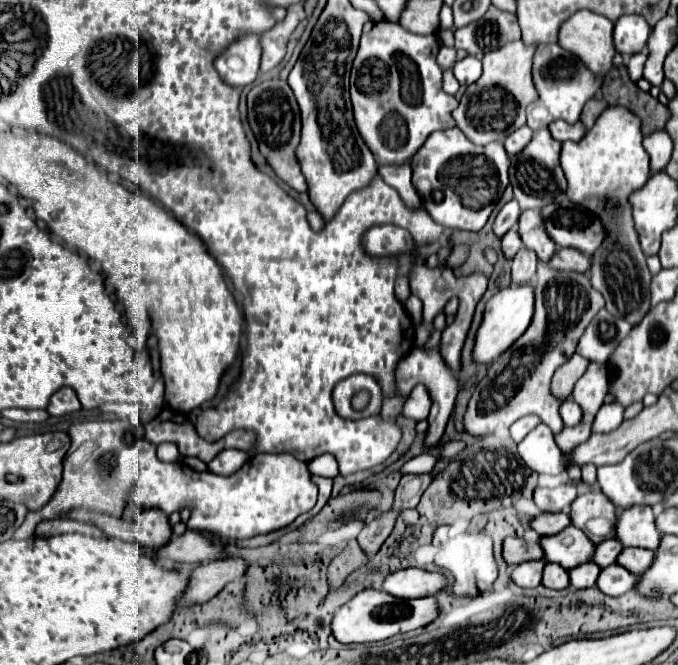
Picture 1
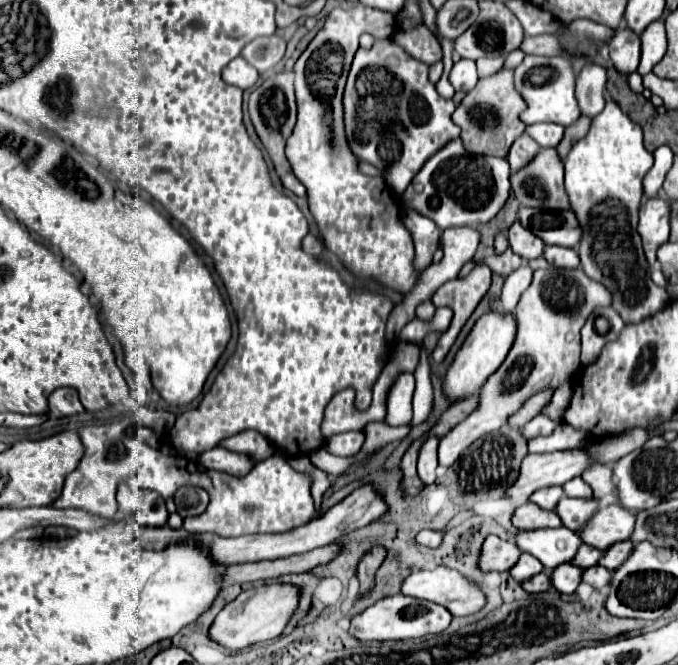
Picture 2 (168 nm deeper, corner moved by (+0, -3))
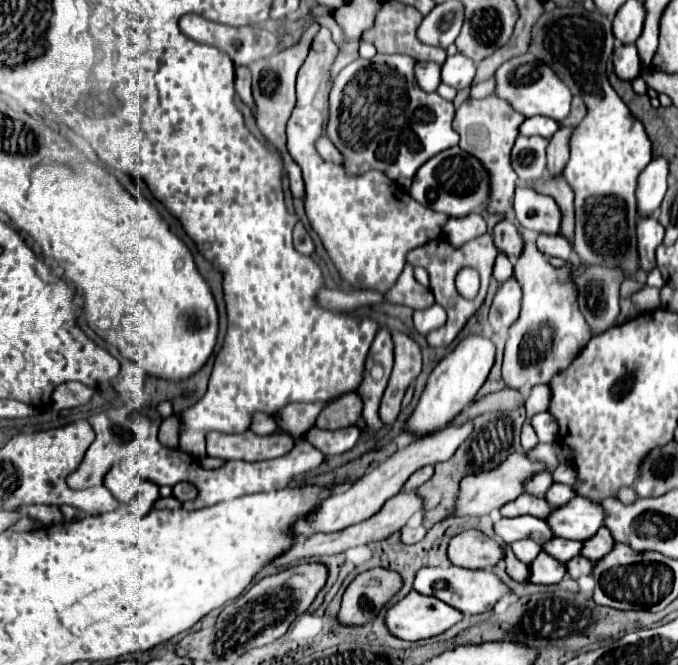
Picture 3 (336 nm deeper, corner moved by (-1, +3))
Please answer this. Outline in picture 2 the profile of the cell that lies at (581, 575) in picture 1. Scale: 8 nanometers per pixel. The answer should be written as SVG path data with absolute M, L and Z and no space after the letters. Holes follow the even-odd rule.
M561 563L551 571L549 579L559 593L575 593L577 585L581 583L581 569L573 567L571 563Z

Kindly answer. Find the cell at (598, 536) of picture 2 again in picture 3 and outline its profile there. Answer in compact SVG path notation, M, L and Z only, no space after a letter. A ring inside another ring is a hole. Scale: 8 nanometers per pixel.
M574 497L564 507L554 509L546 523L556 533L556 537L586 541L594 537L594 533L604 525L604 519L606 511L602 505L592 503L586 497Z

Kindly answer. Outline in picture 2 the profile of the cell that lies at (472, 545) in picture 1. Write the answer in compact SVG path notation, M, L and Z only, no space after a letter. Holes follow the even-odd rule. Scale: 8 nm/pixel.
M419 531L415 541L425 545L425 547L437 547L441 543L441 531Z

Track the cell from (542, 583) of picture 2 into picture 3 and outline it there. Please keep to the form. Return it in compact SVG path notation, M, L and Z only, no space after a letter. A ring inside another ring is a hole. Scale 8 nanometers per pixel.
M504 545L504 547L506 547L506 557L504 557L504 561L506 561L506 573L508 573L514 581L518 581L518 583L528 583L528 579L530 579L530 567L522 565L522 563L514 557L514 553L510 551L508 545Z

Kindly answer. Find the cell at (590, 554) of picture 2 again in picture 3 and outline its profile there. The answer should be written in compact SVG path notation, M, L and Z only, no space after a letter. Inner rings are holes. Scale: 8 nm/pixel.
M556 537L556 539L548 541L542 549L544 549L548 555L552 555L554 559L566 563L566 561L570 561L572 557L576 557L576 555L582 553L582 541L570 541L570 539L560 539L560 537Z

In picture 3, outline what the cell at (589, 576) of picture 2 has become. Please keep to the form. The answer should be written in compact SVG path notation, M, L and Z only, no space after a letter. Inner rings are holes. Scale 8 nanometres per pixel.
M578 555L578 557L574 557L566 563L566 569L568 569L568 575L572 579L578 579L580 575L590 575L592 569L594 569L594 563L590 563L590 559Z

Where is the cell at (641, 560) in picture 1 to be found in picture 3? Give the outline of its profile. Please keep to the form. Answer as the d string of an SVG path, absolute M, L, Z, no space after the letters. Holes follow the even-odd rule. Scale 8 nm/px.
M602 527L592 539L584 541L584 549L582 549L582 555L588 557L590 561L600 561L606 553L610 553L610 549L614 547L614 539L610 537L610 531L606 527Z

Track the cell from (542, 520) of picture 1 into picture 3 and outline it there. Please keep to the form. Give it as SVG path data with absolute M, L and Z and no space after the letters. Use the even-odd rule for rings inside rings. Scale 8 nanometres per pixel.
M522 493L522 497L510 501L508 505L504 505L500 509L502 517L520 517L520 515L534 515L540 519L546 519L552 513L552 507L548 505L548 501L544 501L542 497L534 497L528 493Z

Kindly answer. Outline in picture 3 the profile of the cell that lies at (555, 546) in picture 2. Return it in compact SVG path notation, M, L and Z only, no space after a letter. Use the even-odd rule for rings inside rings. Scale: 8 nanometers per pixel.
M514 517L514 519L500 519L496 525L496 535L502 543L510 545L520 539L532 539L538 545L554 539L554 531L546 521L538 521L538 517Z

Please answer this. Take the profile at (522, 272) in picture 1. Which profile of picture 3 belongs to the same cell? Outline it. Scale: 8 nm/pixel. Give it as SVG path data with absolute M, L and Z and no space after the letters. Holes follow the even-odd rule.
M512 275L506 283L500 285L494 303L490 307L488 321L492 329L494 331L508 329L518 319L520 305L522 305L522 287L518 285L518 279Z

